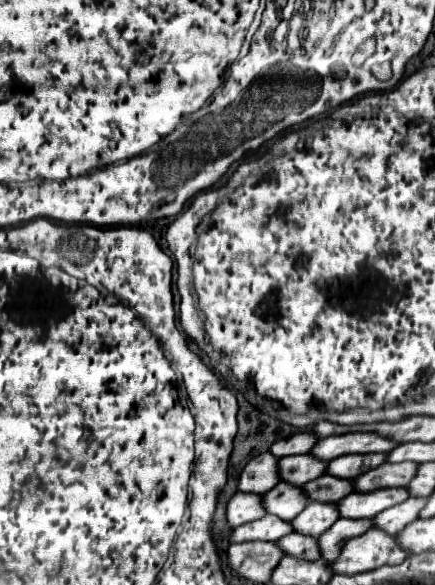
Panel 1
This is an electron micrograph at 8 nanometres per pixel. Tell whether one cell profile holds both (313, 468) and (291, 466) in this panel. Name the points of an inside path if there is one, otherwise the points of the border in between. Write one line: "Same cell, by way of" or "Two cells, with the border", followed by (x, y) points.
Same cell, by way of (303, 460)

